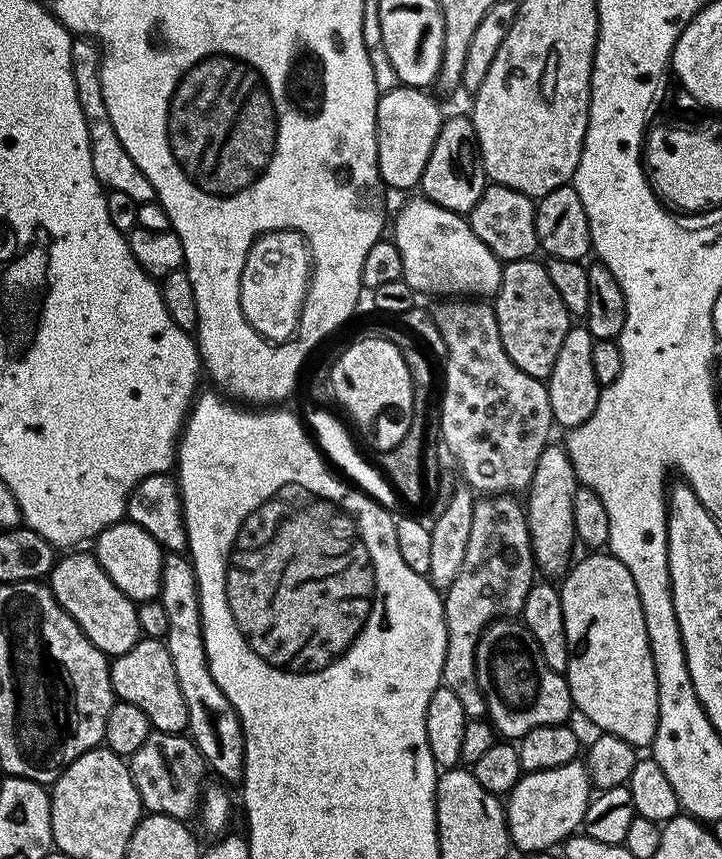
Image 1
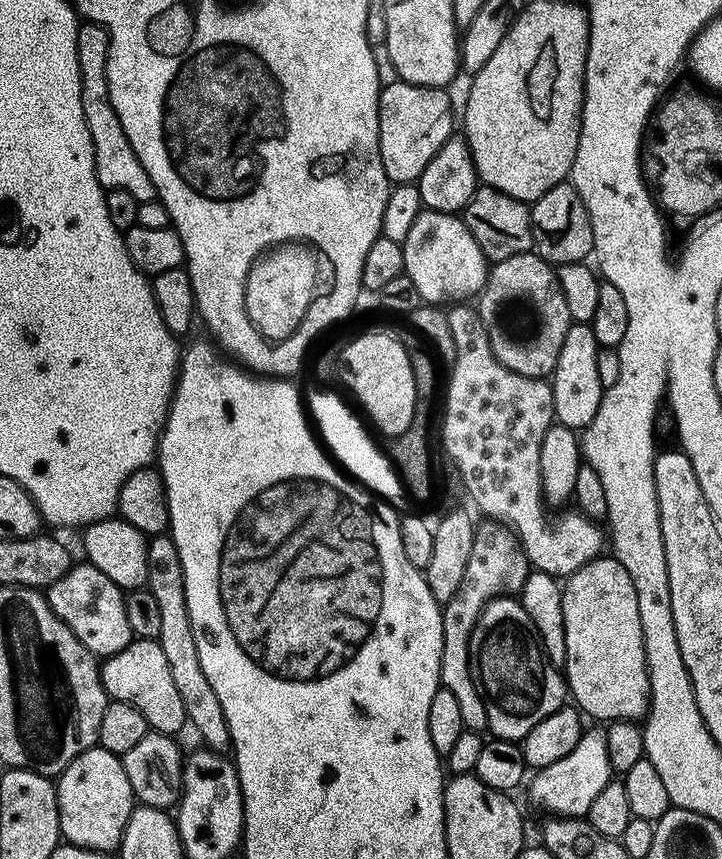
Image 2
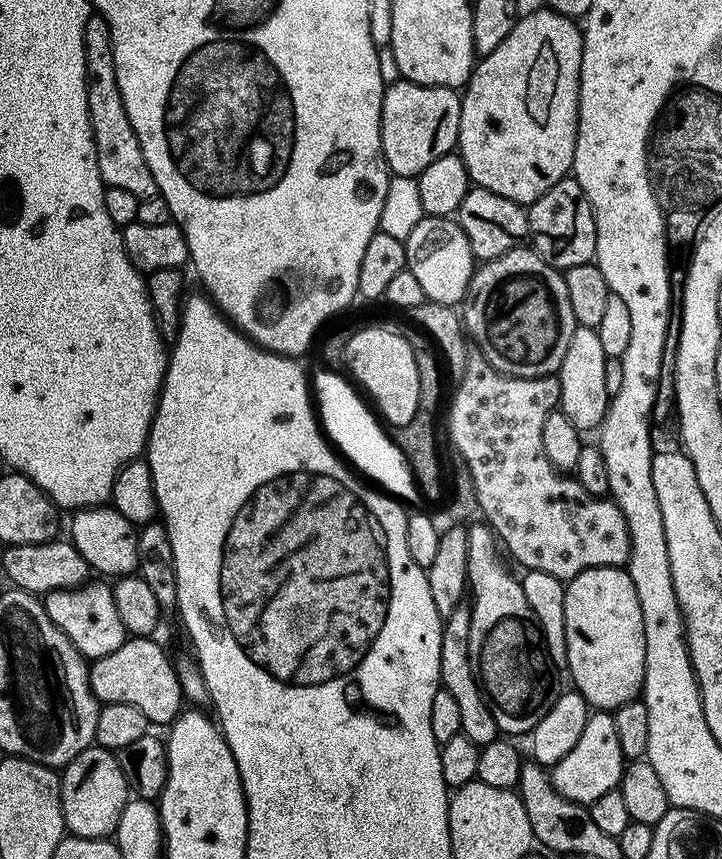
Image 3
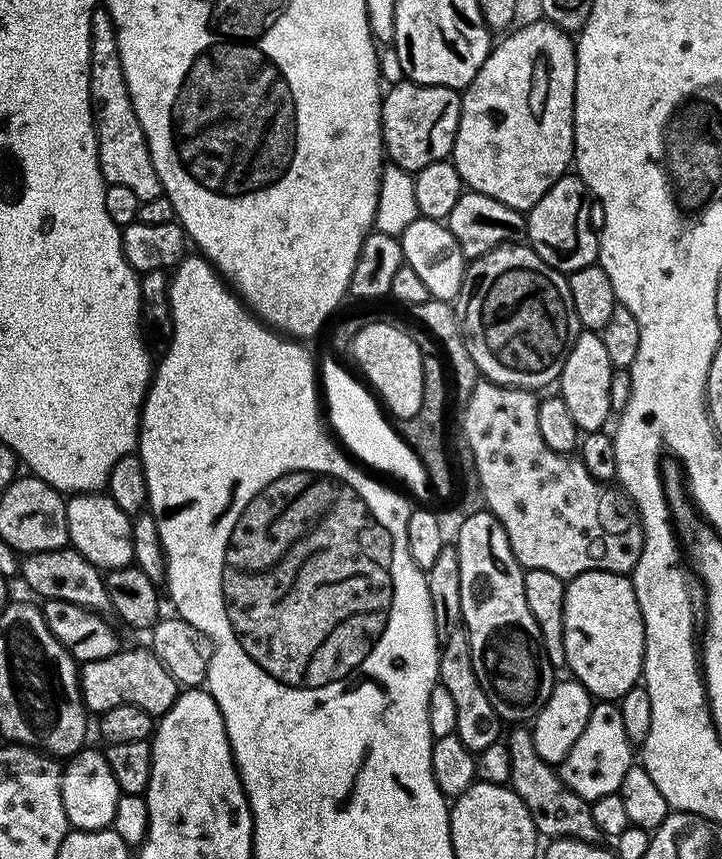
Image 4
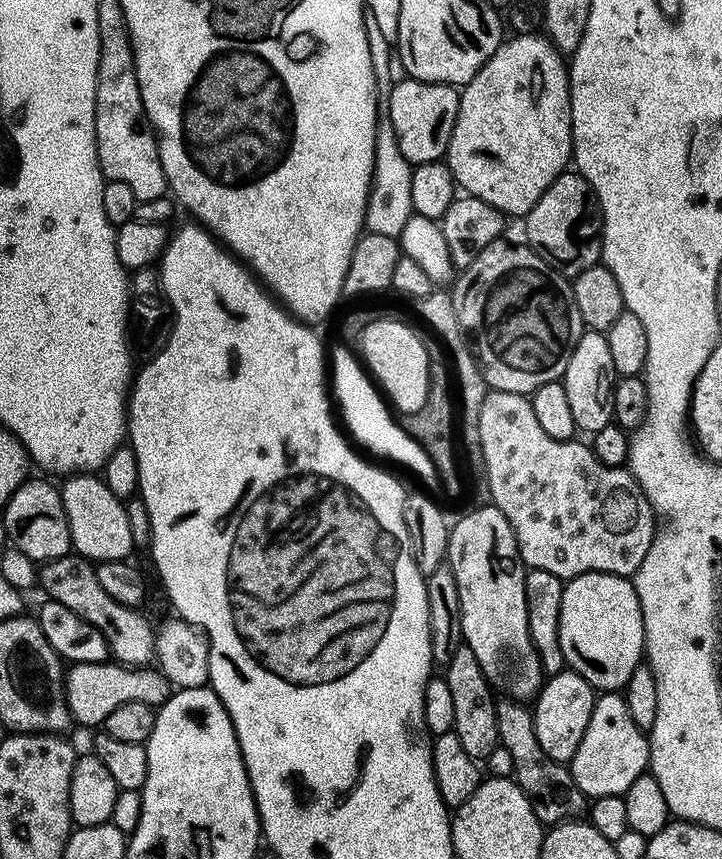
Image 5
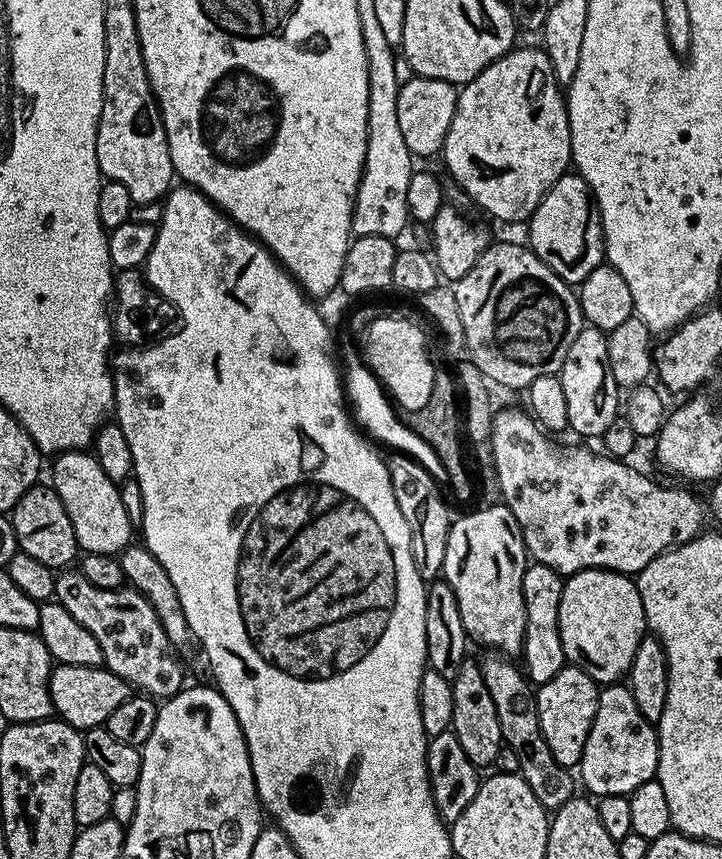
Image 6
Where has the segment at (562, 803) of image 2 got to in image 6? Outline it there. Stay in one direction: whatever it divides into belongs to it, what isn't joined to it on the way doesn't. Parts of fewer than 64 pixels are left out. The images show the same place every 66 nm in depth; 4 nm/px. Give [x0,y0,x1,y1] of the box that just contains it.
[578,682,659,798]

